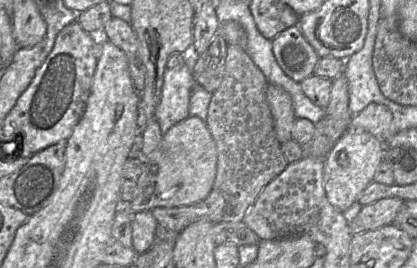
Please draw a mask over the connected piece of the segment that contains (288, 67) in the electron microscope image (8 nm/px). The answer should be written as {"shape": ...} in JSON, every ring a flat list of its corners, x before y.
{"shape":[[298,24,286,28,274,37,272,47,278,65,293,80,301,82,314,74,320,57]]}

